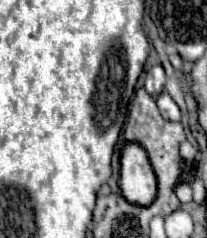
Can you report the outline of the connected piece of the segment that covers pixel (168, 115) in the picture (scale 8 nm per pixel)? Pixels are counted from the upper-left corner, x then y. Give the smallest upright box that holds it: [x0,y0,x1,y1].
[156,92,180,122]

